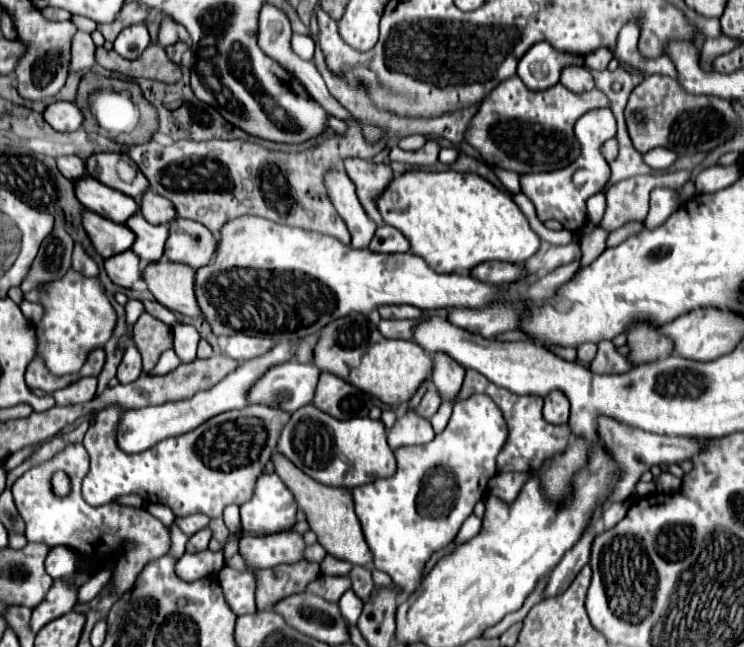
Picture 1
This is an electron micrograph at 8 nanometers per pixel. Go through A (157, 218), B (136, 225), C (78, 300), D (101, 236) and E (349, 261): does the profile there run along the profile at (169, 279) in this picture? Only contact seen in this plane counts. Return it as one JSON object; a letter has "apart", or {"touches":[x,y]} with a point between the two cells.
{"A":"apart","B":{"touches":[153,261]},"C":"apart","D":"apart","E":{"touches":[195,295]}}

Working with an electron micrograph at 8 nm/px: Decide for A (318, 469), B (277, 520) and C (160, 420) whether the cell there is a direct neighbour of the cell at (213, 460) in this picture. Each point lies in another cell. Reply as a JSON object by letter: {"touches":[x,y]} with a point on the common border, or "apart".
{"A":{"touches":[280,431]},"B":{"touches":[252,490]},"C":{"touches":[168,436]}}

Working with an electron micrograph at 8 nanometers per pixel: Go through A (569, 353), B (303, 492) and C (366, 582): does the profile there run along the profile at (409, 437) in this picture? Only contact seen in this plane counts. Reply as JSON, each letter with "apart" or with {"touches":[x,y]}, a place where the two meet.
{"A":"apart","B":"apart","C":"apart"}

